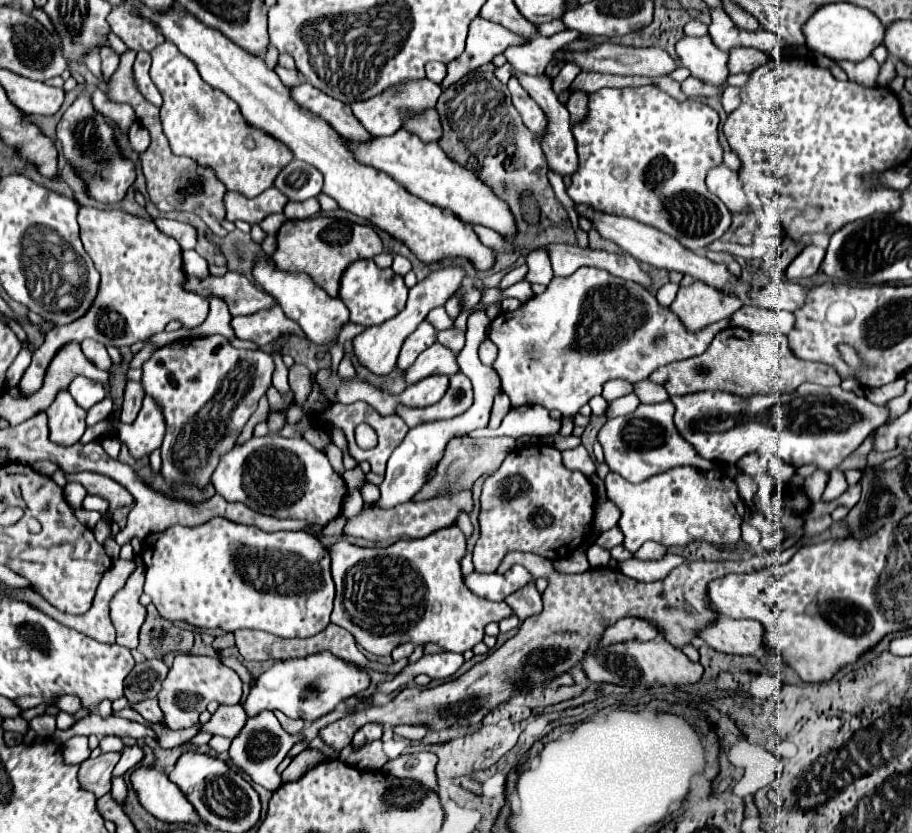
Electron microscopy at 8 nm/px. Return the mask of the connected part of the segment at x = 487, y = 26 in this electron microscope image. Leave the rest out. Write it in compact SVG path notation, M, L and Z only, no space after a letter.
M477 17L471 23L465 51L457 59L447 63L447 77L441 83L441 87L449 87L457 83L461 77L465 77L469 71L475 71L477 67L491 63L493 57L501 55L507 47L527 45L529 41L531 39L511 33L501 25L485 21L483 17Z

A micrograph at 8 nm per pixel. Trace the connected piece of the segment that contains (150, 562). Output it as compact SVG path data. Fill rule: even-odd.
M215 517L207 523L201 523L197 527L181 527L173 525L165 531L153 533L143 539L143 549L141 559L145 563L145 593L153 597L153 605L157 607L159 615L167 621L185 621L195 627L205 627L205 629L223 629L223 631L237 631L237 629L261 629L267 633L273 633L277 637L313 637L319 631L323 631L329 625L329 615L333 611L333 597L335 597L335 585L331 579L331 569L329 569L329 553L327 549L317 541L317 537L309 533L293 533L293 531L277 531L277 533L265 533L259 527L249 527L241 523L227 521L225 517Z

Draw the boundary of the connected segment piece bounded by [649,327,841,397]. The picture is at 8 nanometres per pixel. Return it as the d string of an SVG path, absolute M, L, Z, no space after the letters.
M725 329L717 333L717 337L711 341L709 349L697 357L689 357L685 361L675 361L669 365L663 365L657 369L651 377L651 381L663 385L669 393L669 397L675 395L689 395L699 391L729 391L735 395L769 395L769 393L791 393L801 383L811 381L823 387L841 385L841 379L833 367L823 363L809 363L797 359L789 345L785 335L771 335L771 333L751 333L745 329Z

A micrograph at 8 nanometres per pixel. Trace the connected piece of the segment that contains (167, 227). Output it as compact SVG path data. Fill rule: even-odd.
M157 217L153 223L157 227L161 227L161 231L167 233L167 237L173 237L181 245L183 251L195 247L197 231L189 223L183 223L183 221L177 221L177 219L165 219L165 217Z

